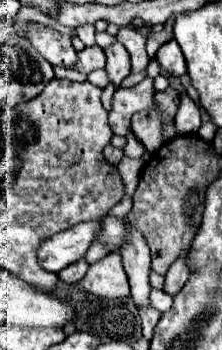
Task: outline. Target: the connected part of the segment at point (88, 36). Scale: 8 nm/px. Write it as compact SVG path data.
M81 25L77 29L77 35L85 45L95 45L95 27L93 25Z

